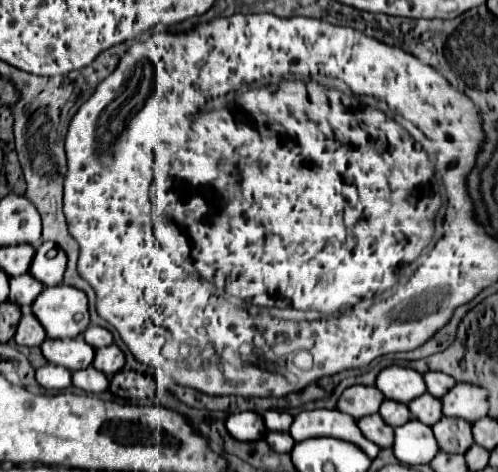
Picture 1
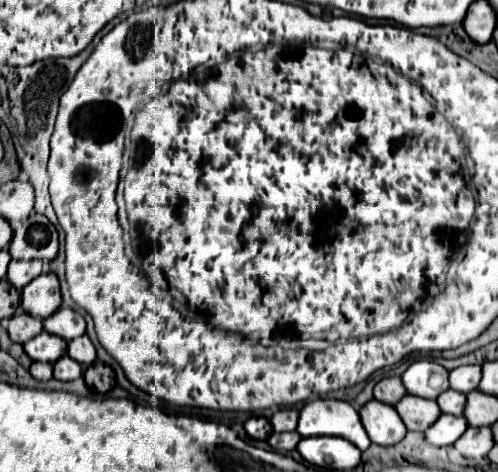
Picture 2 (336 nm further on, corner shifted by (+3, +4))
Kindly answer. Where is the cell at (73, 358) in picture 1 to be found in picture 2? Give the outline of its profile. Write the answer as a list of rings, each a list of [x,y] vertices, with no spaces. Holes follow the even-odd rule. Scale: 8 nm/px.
[[[42,331],[40,335],[36,335],[28,343],[24,343],[24,349],[32,361],[54,363],[62,355],[66,355],[66,341],[56,337],[56,335],[48,335],[46,331]]]

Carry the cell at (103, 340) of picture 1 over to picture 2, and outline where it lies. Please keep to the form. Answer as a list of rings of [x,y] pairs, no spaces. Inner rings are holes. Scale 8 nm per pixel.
[[[60,307],[56,313],[44,319],[44,331],[70,341],[86,333],[86,323],[80,313],[72,311],[70,307]]]

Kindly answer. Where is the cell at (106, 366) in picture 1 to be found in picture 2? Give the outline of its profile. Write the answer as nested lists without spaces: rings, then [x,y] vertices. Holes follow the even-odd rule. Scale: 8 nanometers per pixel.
[[[80,335],[72,341],[68,341],[68,355],[78,361],[82,367],[88,367],[92,361],[96,361],[96,349],[88,335]]]

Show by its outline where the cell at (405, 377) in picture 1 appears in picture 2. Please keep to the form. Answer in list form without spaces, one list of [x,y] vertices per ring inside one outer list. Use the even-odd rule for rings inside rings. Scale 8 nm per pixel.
[[[432,361],[412,363],[402,375],[402,381],[410,395],[424,397],[424,399],[436,399],[440,393],[450,389],[448,369]]]

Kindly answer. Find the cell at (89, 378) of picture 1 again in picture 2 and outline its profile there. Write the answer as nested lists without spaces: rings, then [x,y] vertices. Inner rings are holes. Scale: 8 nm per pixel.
[[[68,355],[60,357],[54,363],[54,379],[72,381],[72,379],[78,379],[78,377],[82,377],[82,367],[74,359],[70,359]]]

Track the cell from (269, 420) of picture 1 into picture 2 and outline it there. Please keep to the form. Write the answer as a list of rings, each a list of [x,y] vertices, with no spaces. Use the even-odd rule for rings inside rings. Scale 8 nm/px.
[[[280,409],[272,415],[270,419],[272,427],[276,433],[284,433],[284,431],[296,431],[296,423],[298,423],[298,411],[296,409]]]

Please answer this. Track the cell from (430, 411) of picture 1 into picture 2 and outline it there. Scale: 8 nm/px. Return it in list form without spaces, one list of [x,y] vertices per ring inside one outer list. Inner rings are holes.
[[[454,389],[444,391],[436,401],[438,401],[442,413],[450,413],[450,415],[462,415],[464,407],[466,407],[466,395],[460,391],[454,391]]]

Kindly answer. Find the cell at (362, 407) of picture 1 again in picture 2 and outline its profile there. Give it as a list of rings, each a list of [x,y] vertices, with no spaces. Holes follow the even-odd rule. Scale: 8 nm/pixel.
[[[400,377],[382,379],[382,381],[374,387],[374,399],[382,401],[382,403],[396,405],[404,395],[406,395],[406,389],[404,389],[404,383],[402,383]]]

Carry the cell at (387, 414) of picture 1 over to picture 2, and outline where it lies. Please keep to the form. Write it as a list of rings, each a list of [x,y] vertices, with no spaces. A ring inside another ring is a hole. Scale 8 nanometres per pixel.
[[[406,395],[396,405],[396,411],[410,431],[426,431],[430,425],[438,421],[442,413],[436,401],[428,401],[416,395]]]

